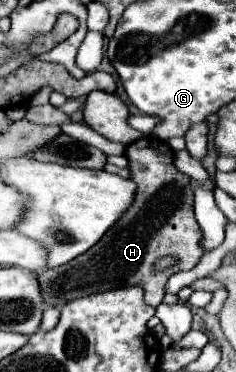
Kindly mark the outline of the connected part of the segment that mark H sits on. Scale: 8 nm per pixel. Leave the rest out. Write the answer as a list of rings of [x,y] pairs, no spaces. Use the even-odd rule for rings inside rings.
[[[144,136],[128,144],[126,158],[130,162],[130,180],[136,184],[132,206],[86,254],[74,258],[74,262],[68,262],[66,266],[58,266],[58,270],[42,270],[38,274],[46,306],[62,308],[70,298],[142,284],[146,290],[146,304],[156,308],[166,294],[168,278],[180,270],[194,268],[204,254],[198,246],[200,226],[194,218],[194,190],[190,178],[174,166],[172,148],[156,136]],[[162,256],[174,256],[178,258],[178,264],[170,270],[154,272],[154,262]]]

